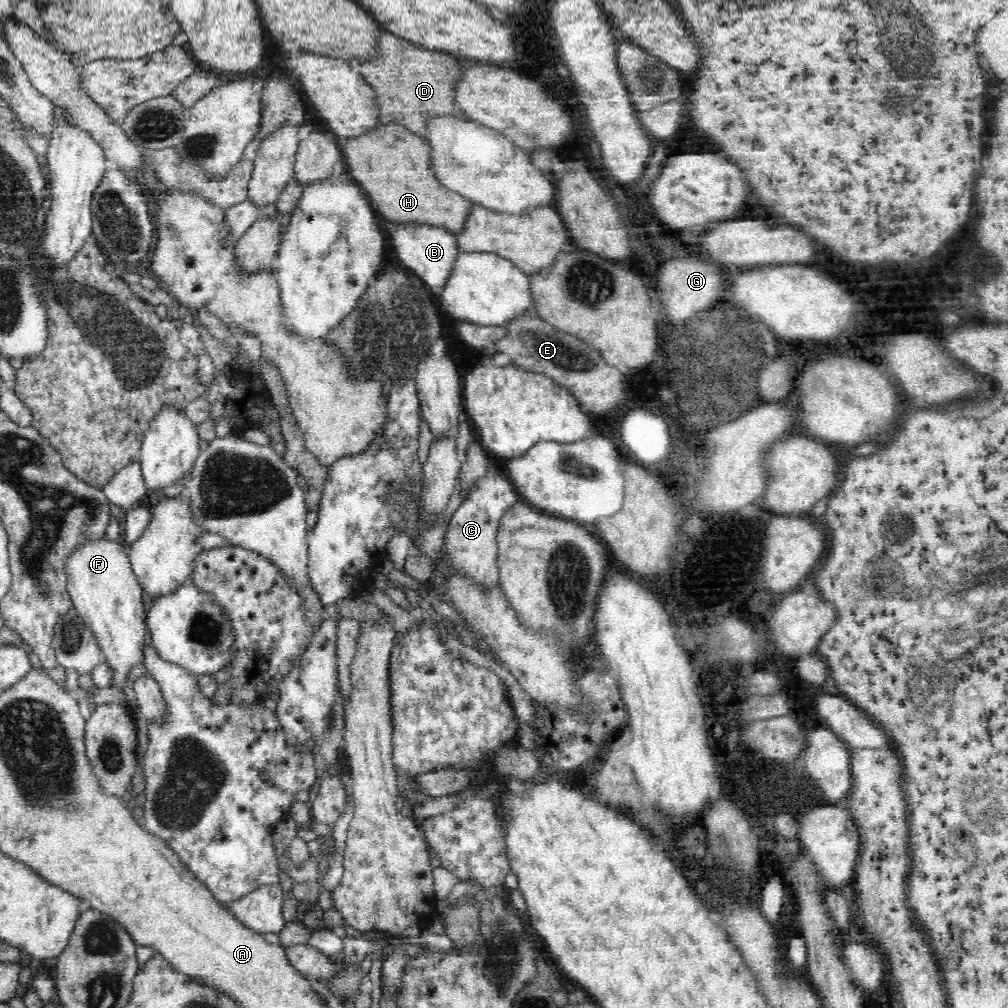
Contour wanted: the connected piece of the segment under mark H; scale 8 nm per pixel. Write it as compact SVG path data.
M388 124L388 125L378 125L374 130L370 130L368 134L364 134L364 136L360 136L360 138L350 138L350 140L344 139L342 137L338 138L338 145L340 145L340 149L342 149L342 159L341 164L344 168L347 169L347 172L350 172L352 177L356 178L357 184L362 186L362 189L365 190L368 198L370 198L370 202L372 203L372 207L374 210L378 210L380 214L384 214L390 222L394 222L393 226L399 225L404 226L404 224L429 224L434 227L444 227L447 231L451 233L460 233L464 228L466 228L466 216L470 216L472 214L472 208L474 208L475 204L466 197L462 197L460 194L453 192L450 188L447 188L436 173L434 173L434 161L432 161L432 147L425 141L423 138L416 136L410 129L402 125L396 124Z

